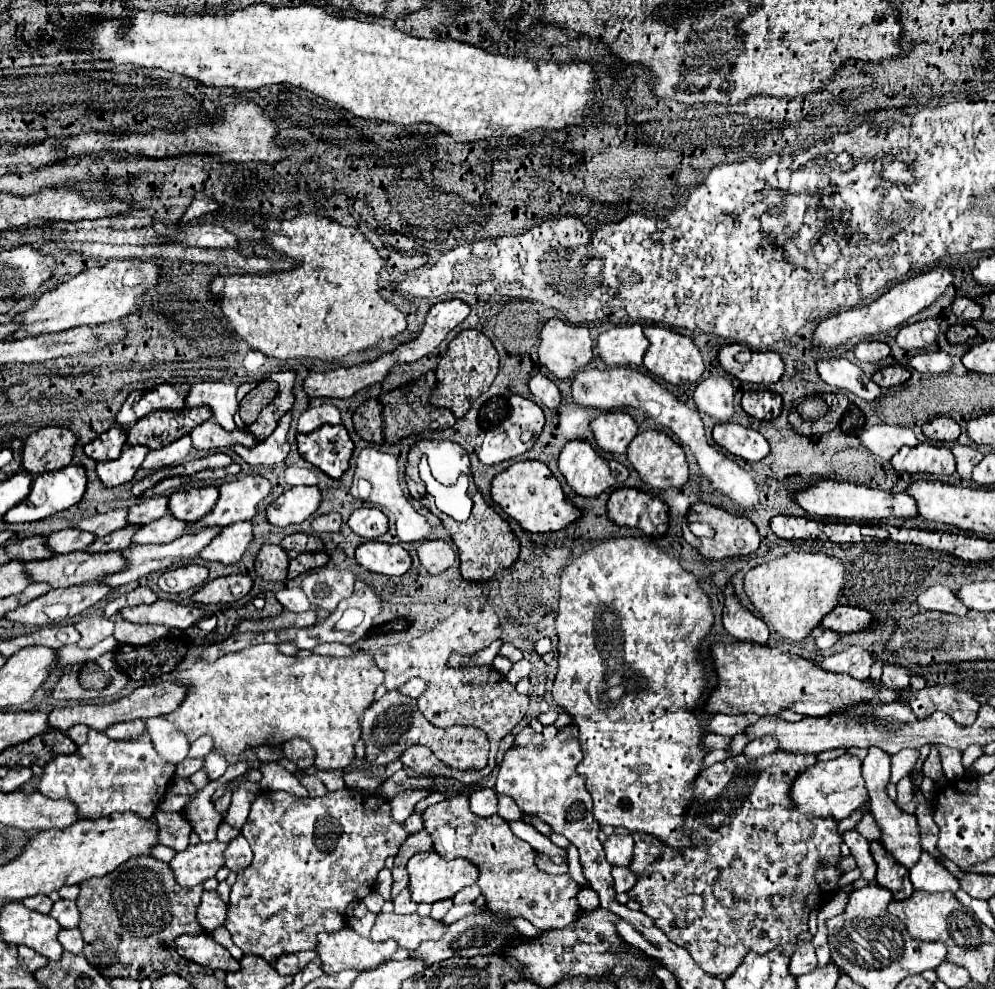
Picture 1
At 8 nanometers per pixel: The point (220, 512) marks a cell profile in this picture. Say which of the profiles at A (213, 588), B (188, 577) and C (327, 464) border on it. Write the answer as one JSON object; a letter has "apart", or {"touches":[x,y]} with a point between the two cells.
{"A":"apart","B":"apart","C":"apart"}

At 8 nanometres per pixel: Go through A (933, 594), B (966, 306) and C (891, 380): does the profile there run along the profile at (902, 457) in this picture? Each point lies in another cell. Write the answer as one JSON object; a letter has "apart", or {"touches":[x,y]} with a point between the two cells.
{"A":"apart","B":"apart","C":"apart"}

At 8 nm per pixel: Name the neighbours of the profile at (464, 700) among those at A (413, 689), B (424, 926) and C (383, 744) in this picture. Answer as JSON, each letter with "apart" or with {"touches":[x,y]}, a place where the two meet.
{"A":{"touches":[419,678]},"B":"apart","C":{"touches":[445,727]}}

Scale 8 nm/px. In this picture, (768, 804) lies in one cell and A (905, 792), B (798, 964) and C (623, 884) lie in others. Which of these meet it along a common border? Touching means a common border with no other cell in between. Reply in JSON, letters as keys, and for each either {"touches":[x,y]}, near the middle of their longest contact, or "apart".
{"A":"apart","B":{"touches":[793,949]},"C":{"touches":[636,879]}}

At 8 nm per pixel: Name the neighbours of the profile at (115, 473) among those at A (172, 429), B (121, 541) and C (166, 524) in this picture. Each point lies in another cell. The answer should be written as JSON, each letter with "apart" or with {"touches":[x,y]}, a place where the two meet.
{"A":{"touches":[140,445]},"B":"apart","C":"apart"}

